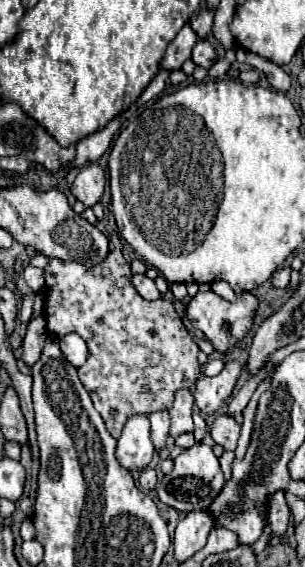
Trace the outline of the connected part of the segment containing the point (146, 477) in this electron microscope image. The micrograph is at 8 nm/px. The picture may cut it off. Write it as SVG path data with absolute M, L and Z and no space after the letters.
M144 468L140 474L140 486L146 490L154 490L156 486L156 472L154 468Z

